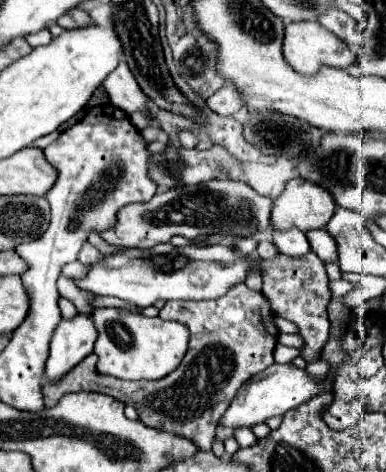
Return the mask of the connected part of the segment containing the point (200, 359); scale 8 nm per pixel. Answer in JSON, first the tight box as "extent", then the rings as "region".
{"extent":[43,284,279,450],"region":[[[237,284],[225,296],[203,302],[167,302],[159,318],[175,320],[191,330],[189,350],[177,370],[159,380],[127,382],[109,374],[99,374],[97,354],[89,354],[63,384],[43,384],[45,406],[53,408],[63,394],[69,392],[101,392],[113,396],[123,404],[133,404],[139,420],[145,426],[171,432],[191,440],[199,450],[212,449],[213,438],[221,416],[227,410],[235,392],[251,376],[271,366],[273,350],[279,330],[273,324],[273,312],[267,298],[261,292],[249,290],[245,284]]]}

